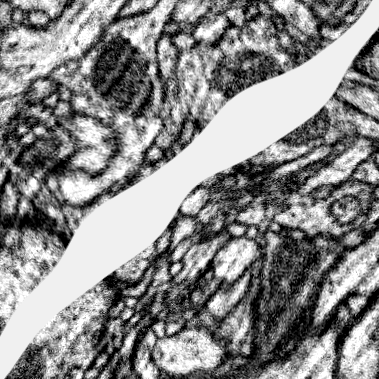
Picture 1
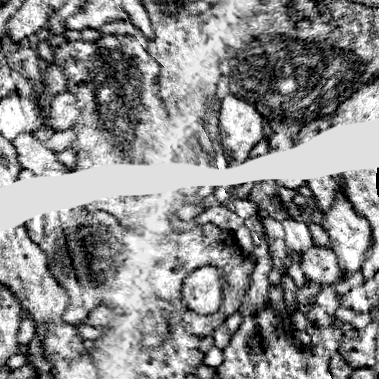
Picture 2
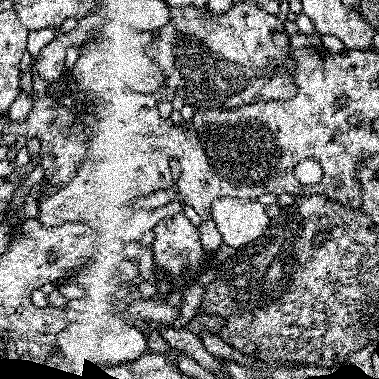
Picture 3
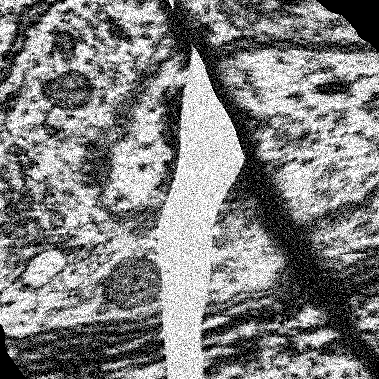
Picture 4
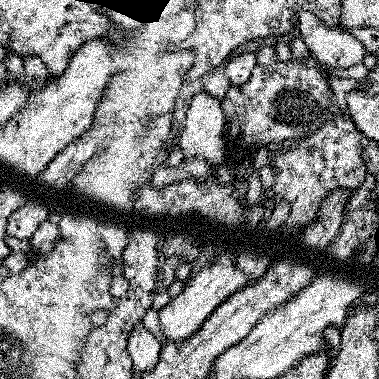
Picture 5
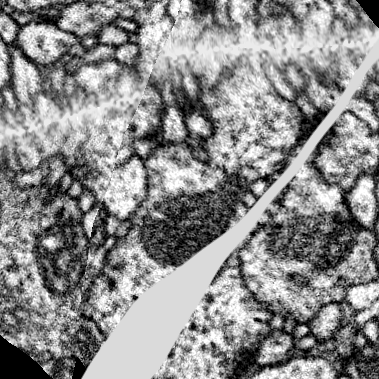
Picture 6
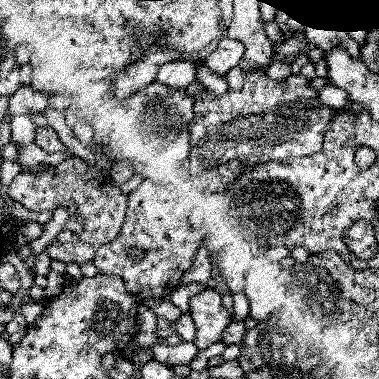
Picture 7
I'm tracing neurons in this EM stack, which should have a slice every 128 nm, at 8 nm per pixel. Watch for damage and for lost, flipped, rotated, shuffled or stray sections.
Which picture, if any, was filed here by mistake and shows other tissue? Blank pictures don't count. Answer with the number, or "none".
4

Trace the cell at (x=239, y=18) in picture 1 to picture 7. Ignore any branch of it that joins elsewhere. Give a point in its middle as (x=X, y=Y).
(x=278, y=72)

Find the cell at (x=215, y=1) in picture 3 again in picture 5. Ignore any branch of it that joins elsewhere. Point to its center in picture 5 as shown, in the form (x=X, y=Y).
(x=216, y=85)

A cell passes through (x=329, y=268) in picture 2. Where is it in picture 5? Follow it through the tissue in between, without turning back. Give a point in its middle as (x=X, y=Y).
(x=144, y=349)

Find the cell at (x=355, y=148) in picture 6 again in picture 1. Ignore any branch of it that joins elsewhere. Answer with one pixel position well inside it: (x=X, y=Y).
(x=116, y=84)

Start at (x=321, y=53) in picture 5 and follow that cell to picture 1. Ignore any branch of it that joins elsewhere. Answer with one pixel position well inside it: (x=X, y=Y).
(x=286, y=3)

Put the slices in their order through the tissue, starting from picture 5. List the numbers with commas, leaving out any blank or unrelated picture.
5, 1, 2, 7, 3, 6

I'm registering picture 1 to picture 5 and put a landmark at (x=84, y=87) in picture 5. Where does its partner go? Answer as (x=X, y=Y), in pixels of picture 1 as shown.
(x=74, y=26)

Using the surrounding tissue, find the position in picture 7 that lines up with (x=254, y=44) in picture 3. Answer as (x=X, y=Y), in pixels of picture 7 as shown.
(x=264, y=100)

